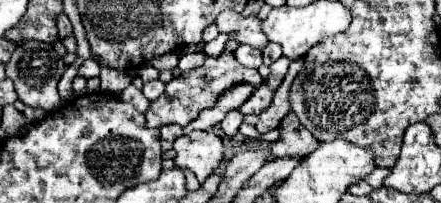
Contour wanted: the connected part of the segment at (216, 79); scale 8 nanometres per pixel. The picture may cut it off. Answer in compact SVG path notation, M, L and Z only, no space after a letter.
M224 49L222 55L218 55L218 57L206 57L202 67L196 67L196 69L172 79L166 85L166 91L162 93L162 97L158 101L150 103L150 109L146 111L146 125L148 127L162 127L168 123L178 123L184 127L190 121L194 121L202 109L214 107L214 101L218 101L218 97L226 89L232 89L234 85L258 87L258 85L262 85L262 81L264 79L260 77L260 73L256 69L248 69L248 67L240 65L236 61L234 53Z

